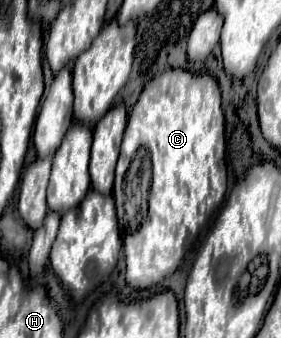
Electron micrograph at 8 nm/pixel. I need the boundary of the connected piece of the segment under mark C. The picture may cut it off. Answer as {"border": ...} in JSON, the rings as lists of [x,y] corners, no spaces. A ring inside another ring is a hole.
{"border":[[[166,71],[158,77],[154,77],[142,91],[138,103],[134,105],[128,127],[126,127],[120,157],[126,163],[126,159],[134,159],[136,151],[140,147],[148,147],[152,155],[152,187],[148,197],[148,217],[142,221],[142,227],[124,237],[124,255],[126,255],[126,283],[132,289],[148,289],[160,281],[164,281],[168,275],[176,273],[180,263],[184,261],[184,255],[188,253],[190,245],[198,239],[210,217],[220,209],[228,177],[226,177],[225,158],[225,119],[222,110],[222,101],[218,83],[212,75],[192,75],[188,71]]]}

